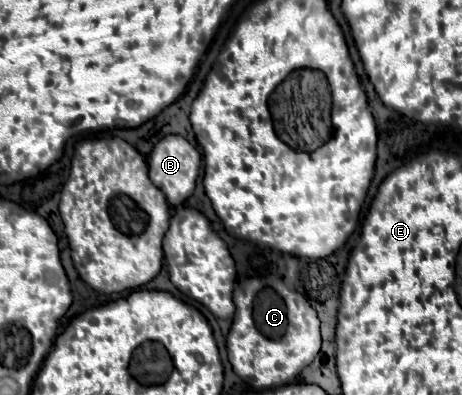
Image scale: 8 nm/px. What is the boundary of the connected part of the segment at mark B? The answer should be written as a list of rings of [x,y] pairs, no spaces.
[[[169,134],[169,136],[161,138],[161,140],[153,146],[147,164],[149,164],[149,178],[151,178],[151,182],[153,182],[157,188],[161,188],[161,192],[165,192],[165,198],[169,200],[169,204],[177,206],[177,204],[185,202],[185,200],[193,194],[193,190],[195,190],[195,180],[197,180],[197,176],[199,176],[201,154],[199,154],[199,150],[197,150],[193,144],[189,144],[183,136]]]

